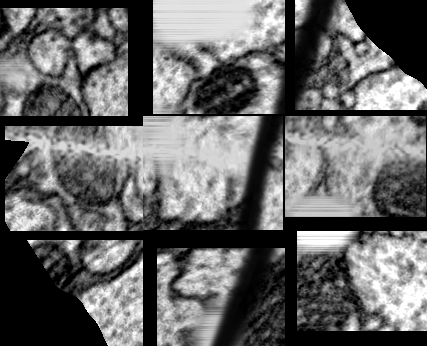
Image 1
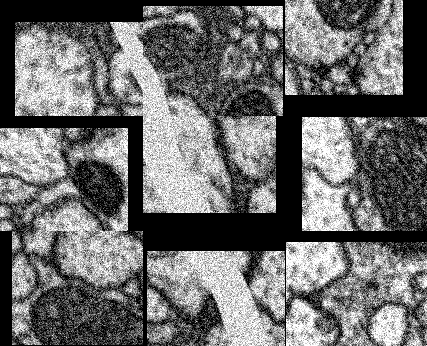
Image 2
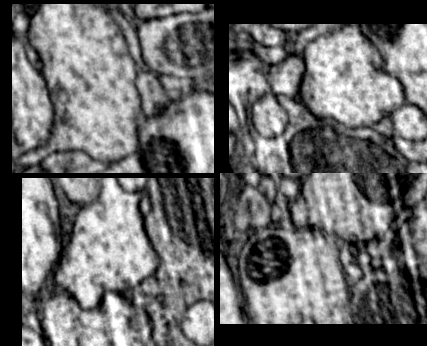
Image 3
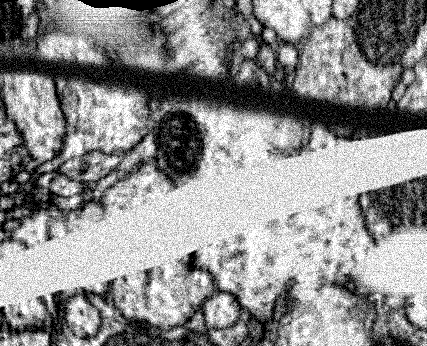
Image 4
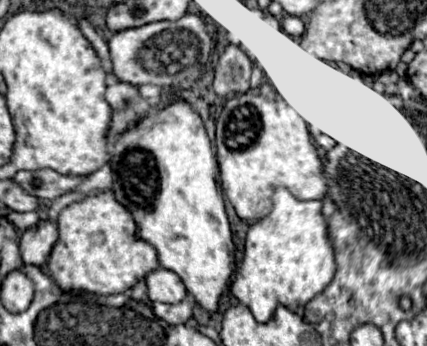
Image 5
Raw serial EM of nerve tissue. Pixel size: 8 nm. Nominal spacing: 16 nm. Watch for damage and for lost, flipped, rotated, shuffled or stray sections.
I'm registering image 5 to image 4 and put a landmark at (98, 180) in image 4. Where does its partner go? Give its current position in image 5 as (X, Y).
(53, 198)

